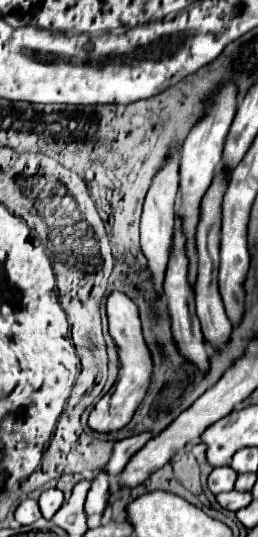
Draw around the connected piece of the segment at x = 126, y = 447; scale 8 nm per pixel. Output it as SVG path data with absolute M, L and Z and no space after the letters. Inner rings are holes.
M140 433L140 435L134 435L134 437L128 437L128 439L122 439L122 441L114 443L112 457L104 465L104 473L108 473L110 477L114 477L116 473L120 473L124 469L124 465L128 463L128 459L134 453L138 453L142 449L142 445L148 443L150 439L152 439L152 433Z

